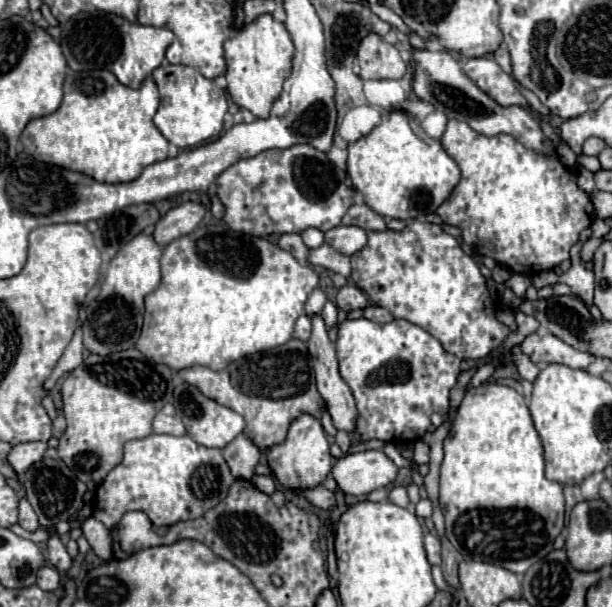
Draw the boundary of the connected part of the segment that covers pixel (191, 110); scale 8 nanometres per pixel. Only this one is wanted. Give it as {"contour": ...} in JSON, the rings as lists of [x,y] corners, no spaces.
{"contour":[[[162,63],[154,73],[154,81],[158,81],[158,89],[162,95],[158,113],[154,115],[156,127],[162,131],[162,135],[176,147],[196,147],[204,141],[218,137],[222,131],[224,115],[228,111],[226,95],[212,79],[206,79],[198,71],[186,65],[170,65]]]}

